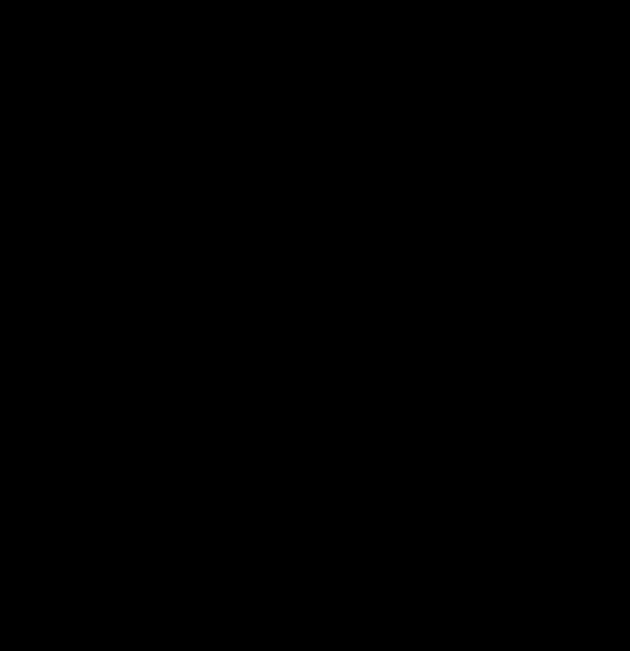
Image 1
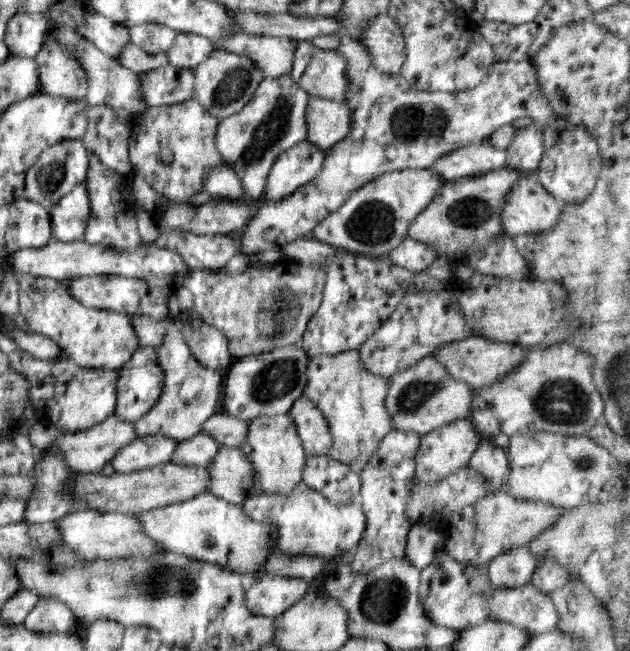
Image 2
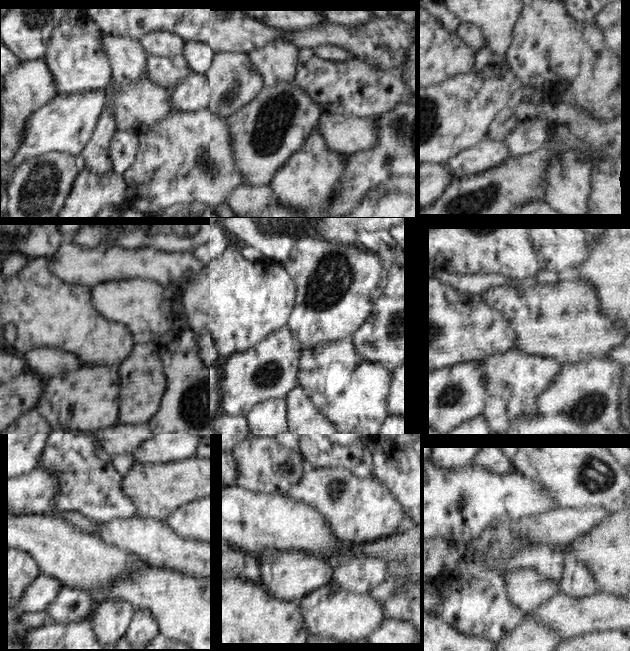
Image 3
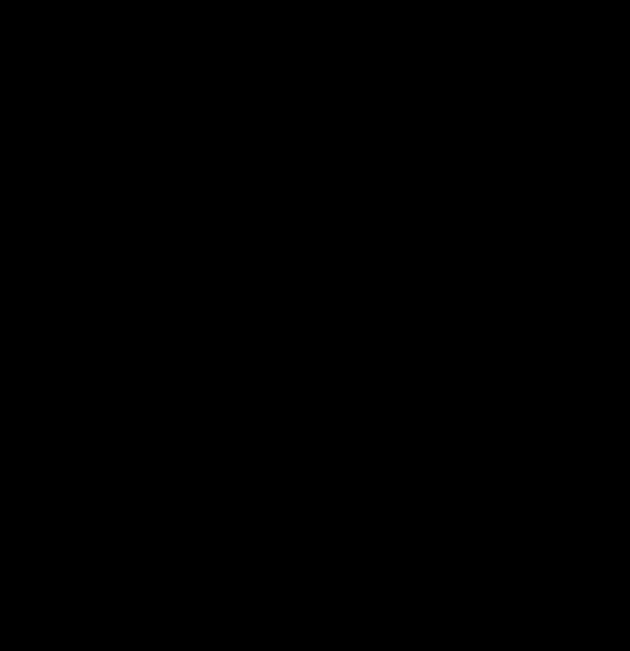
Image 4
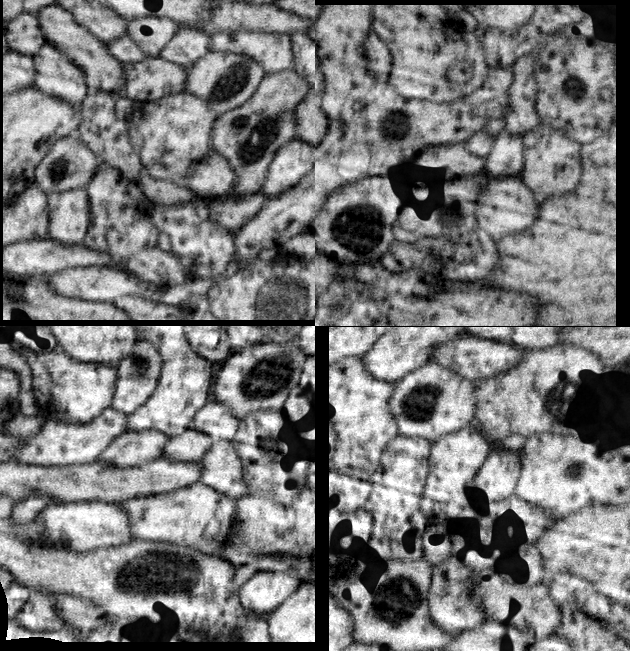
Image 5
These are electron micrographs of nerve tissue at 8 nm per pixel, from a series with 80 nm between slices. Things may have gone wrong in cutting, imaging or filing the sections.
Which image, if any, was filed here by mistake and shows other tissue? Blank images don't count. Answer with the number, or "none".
none

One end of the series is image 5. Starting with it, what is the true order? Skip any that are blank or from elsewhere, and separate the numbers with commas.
5, 2, 3

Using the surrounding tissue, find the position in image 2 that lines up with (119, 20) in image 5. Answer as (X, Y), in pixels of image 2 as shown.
(116, 26)

